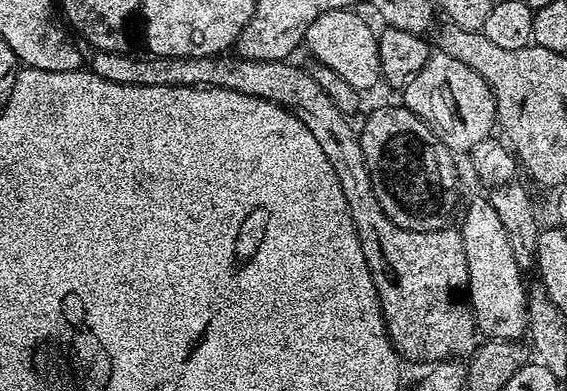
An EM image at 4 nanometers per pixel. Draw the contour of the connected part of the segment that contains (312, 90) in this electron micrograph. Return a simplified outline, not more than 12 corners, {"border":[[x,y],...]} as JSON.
{"border":[[95,50],[116,85],[269,99],[336,169],[390,339],[407,360],[476,347],[457,230],[405,231],[359,136],[294,61]]}

